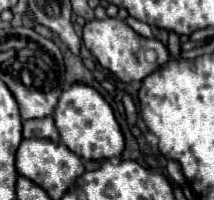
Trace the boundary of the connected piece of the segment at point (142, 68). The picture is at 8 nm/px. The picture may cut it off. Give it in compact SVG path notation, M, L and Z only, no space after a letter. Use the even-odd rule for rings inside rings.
M106 18L106 20L90 20L84 26L84 44L86 48L96 56L102 68L110 70L118 80L122 82L140 82L148 74L152 74L158 66L166 64L170 60L170 50L160 40L150 40L140 34L136 34L124 20L118 18ZM146 50L156 52L156 62L146 62Z

